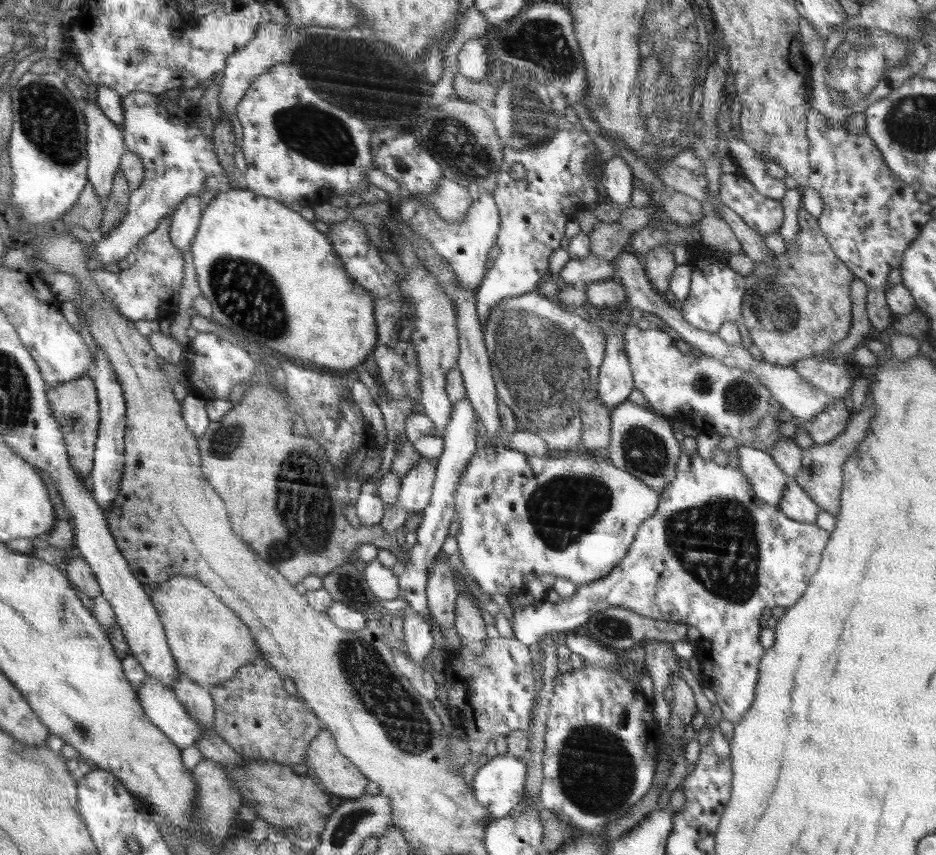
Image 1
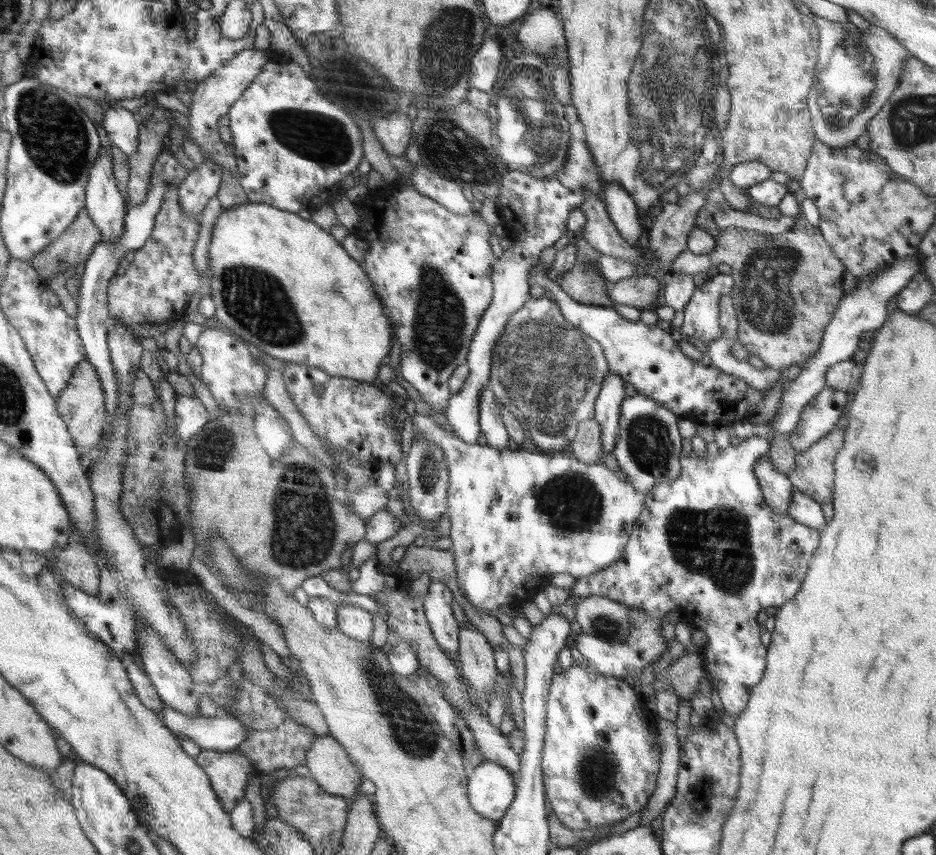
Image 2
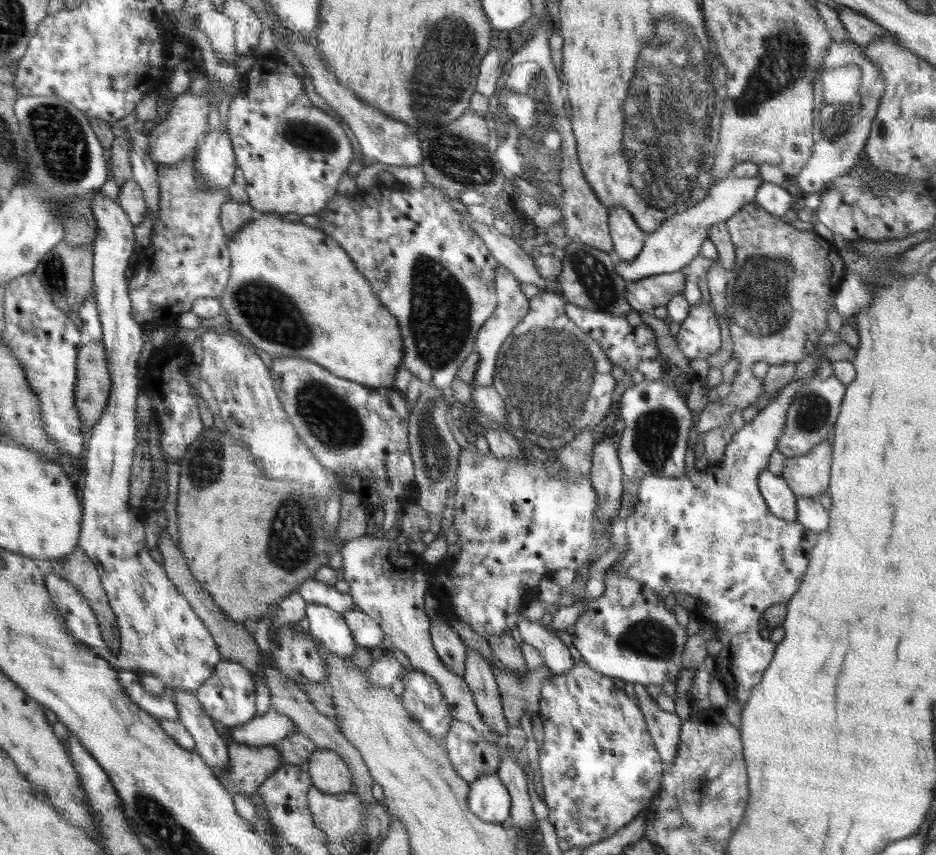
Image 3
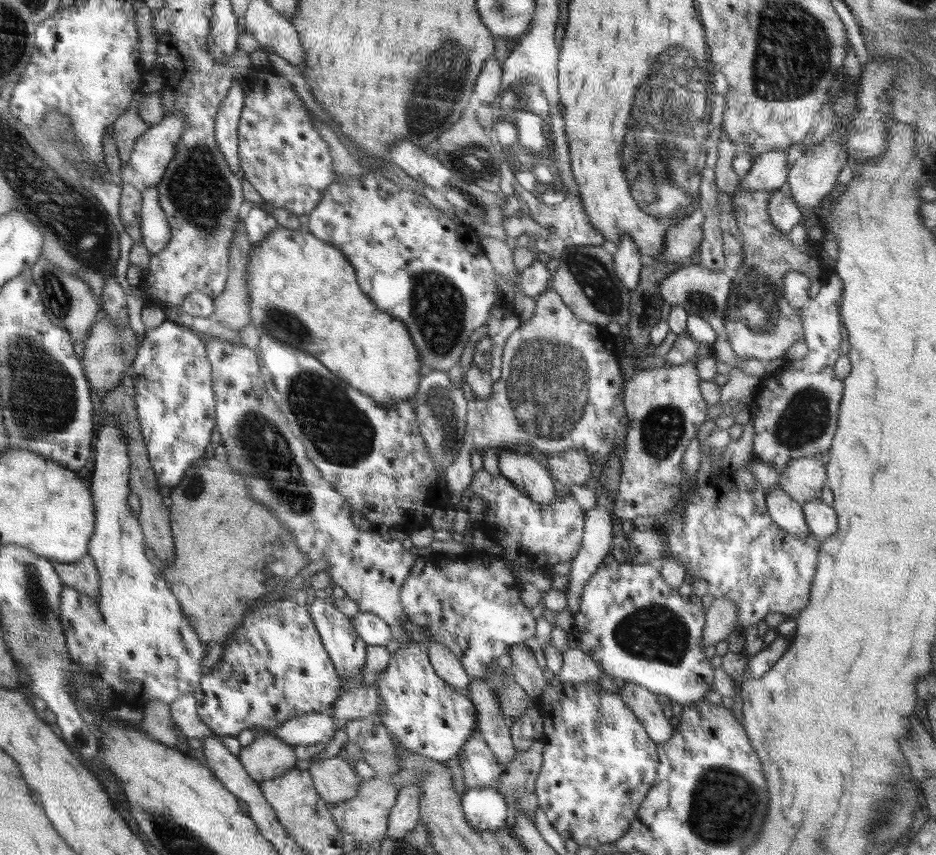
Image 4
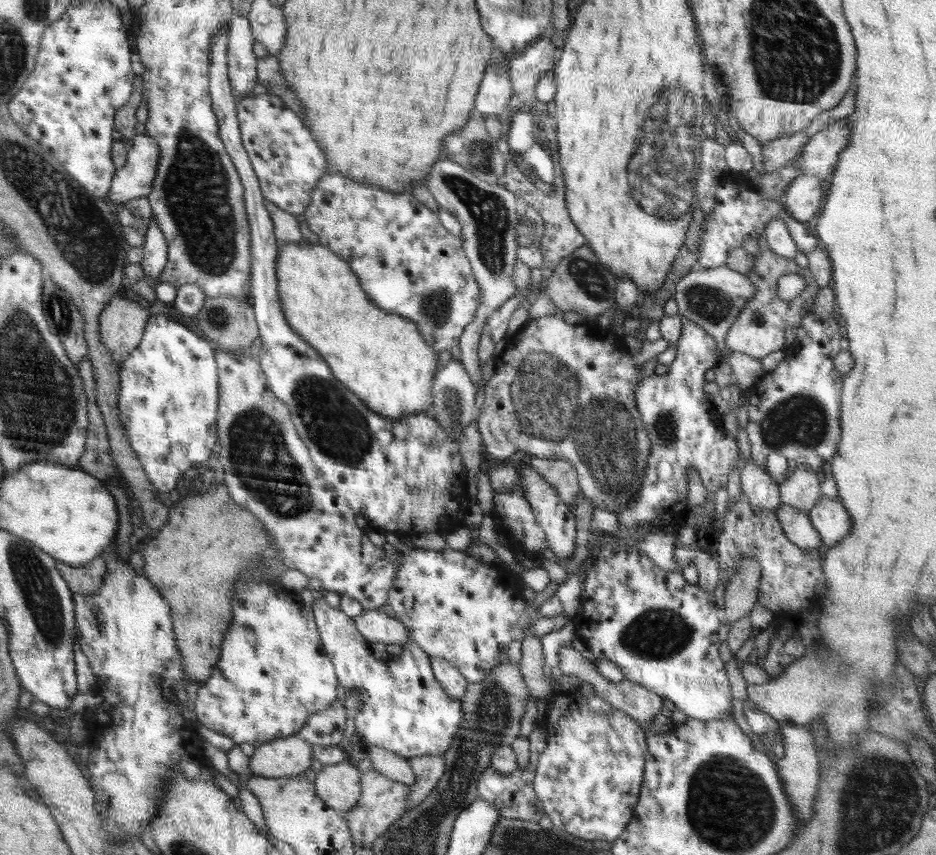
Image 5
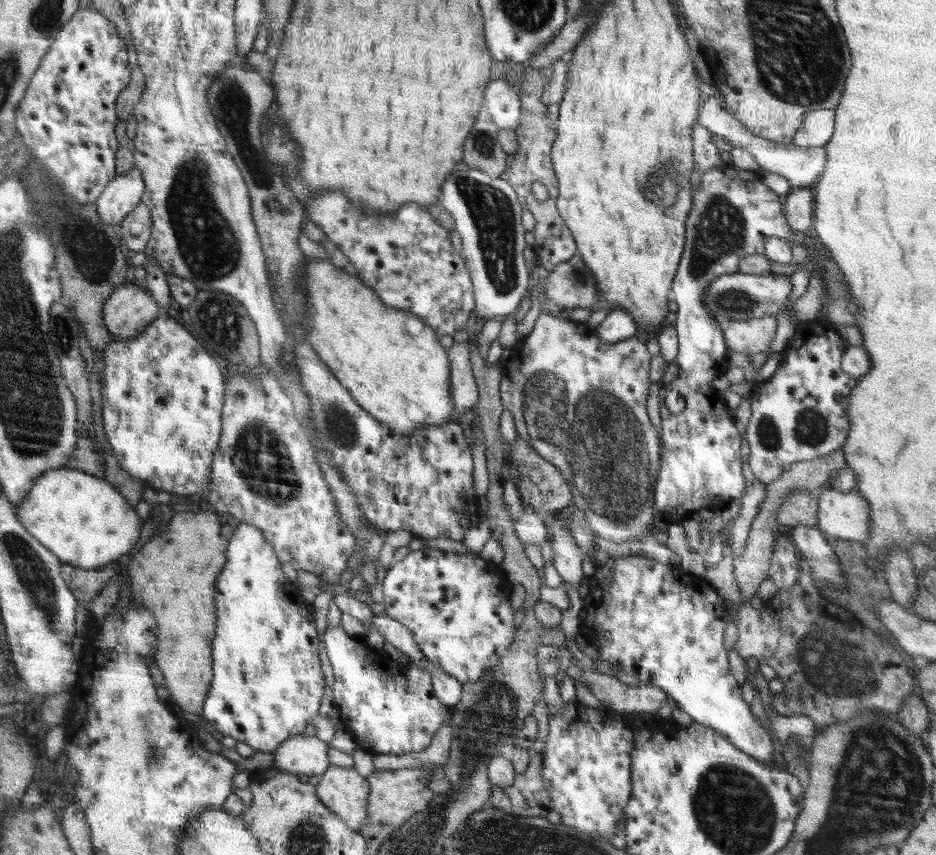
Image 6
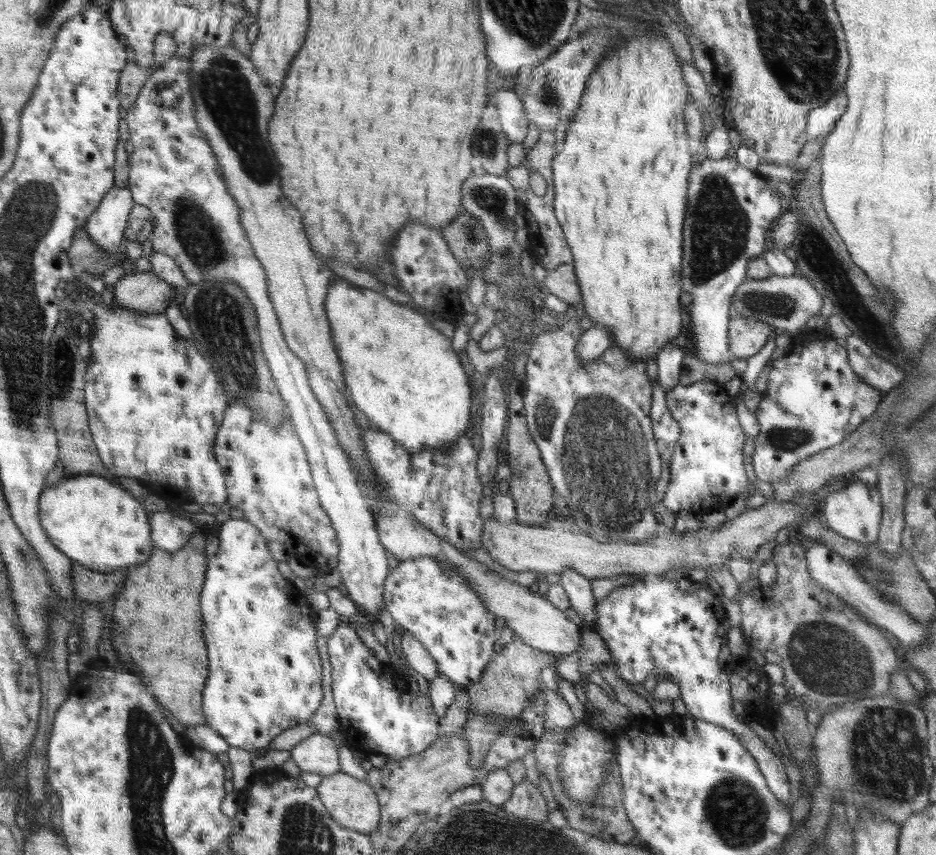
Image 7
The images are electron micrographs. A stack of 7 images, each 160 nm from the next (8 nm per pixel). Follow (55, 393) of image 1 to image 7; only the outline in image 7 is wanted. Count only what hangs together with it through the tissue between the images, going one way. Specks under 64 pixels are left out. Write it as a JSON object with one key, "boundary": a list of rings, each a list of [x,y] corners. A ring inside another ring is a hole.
{"boundary":[[[133,272],[124,275],[114,285],[114,303],[132,309],[138,315],[165,314],[167,306],[176,300],[178,291],[154,272]]]}

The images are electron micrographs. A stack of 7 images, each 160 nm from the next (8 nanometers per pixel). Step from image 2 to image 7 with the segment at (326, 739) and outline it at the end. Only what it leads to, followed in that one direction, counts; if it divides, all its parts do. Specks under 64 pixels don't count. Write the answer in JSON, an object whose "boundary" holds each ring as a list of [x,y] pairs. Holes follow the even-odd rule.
{"boundary":[[[340,771],[338,774],[324,777],[318,786],[318,792],[323,806],[331,812],[336,824],[344,828],[352,828],[364,835],[369,835],[379,827],[382,810],[375,790],[367,782],[356,780],[356,777]]]}

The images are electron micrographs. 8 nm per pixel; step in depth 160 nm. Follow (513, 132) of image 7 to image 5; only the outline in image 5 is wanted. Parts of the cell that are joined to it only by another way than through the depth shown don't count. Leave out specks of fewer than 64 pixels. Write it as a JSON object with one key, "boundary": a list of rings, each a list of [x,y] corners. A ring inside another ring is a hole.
{"boundary":[[[488,70],[488,76],[484,76],[484,84],[480,84],[475,109],[479,110],[484,116],[489,114],[499,116],[507,108],[511,96],[510,76],[506,76],[506,72]]]}

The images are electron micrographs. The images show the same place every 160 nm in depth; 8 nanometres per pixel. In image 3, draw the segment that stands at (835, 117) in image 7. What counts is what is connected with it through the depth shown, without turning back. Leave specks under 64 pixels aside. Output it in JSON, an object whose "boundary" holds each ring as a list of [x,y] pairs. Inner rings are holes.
{"boundary":[[[760,174],[754,178],[738,178],[728,176],[712,185],[706,197],[693,207],[688,207],[681,213],[670,216],[654,232],[645,235],[642,250],[632,259],[624,262],[614,258],[617,274],[626,282],[640,281],[655,274],[676,272],[683,269],[696,256],[702,255],[700,247],[712,224],[727,221],[734,216],[742,206],[753,201],[760,183],[764,181]]]}

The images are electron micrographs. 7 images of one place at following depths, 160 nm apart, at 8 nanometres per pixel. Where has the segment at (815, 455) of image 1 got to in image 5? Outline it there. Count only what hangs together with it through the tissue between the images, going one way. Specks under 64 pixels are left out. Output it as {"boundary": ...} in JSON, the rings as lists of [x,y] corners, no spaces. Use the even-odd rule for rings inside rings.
{"boundary":[[[806,465],[797,466],[794,472],[778,484],[781,502],[807,512],[821,499],[821,483],[817,470]]]}

